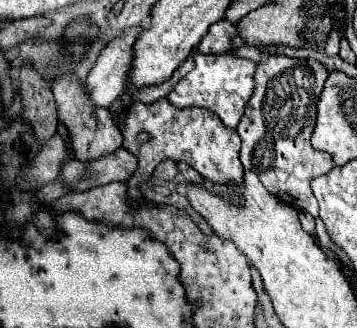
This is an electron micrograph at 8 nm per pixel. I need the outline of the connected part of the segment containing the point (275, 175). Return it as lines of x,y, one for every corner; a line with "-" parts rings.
269,55
257,65
257,89
237,127
243,167
253,171
271,195
313,217
319,216
319,207
309,183
335,165
327,153
315,151
309,141
315,127
317,101
327,75
327,69
315,59

